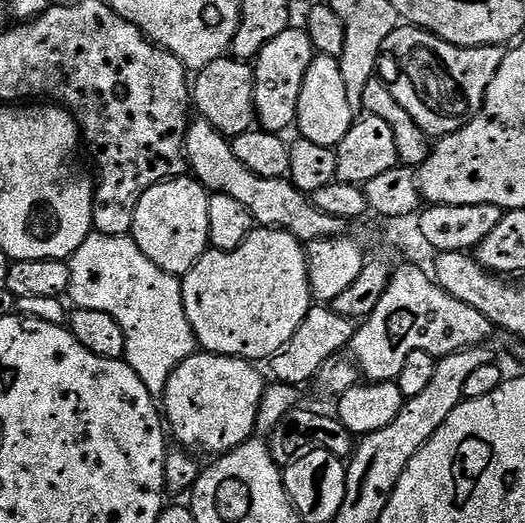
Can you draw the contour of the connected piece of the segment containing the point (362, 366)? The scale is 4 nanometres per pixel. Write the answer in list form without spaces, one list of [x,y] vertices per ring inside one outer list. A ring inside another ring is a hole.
[[[403,263],[396,268],[389,287],[385,287],[381,303],[373,307],[373,315],[356,328],[349,353],[368,382],[395,381],[401,375],[405,355],[425,351],[436,359],[447,357],[462,349],[482,346],[491,333],[492,323],[481,311],[473,311],[473,307],[461,303],[461,299],[453,299],[453,295],[445,292],[428,274],[426,277],[417,266]]]

